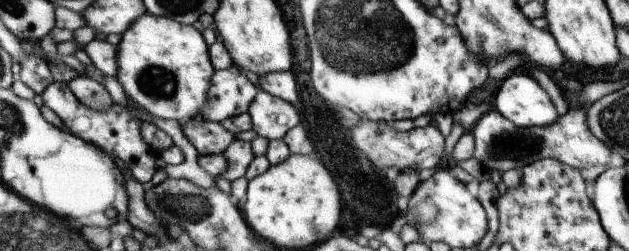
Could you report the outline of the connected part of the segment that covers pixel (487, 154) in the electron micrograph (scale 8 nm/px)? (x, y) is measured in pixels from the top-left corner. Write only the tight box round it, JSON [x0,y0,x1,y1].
[471,109,612,176]

